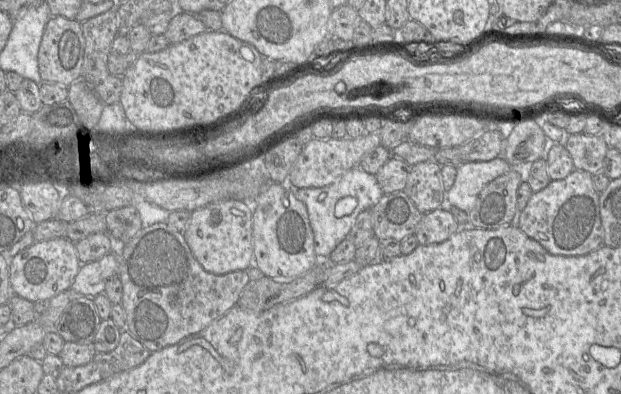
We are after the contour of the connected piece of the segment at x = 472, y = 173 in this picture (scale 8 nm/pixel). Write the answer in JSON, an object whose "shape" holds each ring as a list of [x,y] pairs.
{"shape":[[[501,156],[489,161],[462,162],[457,166],[454,184],[446,192],[446,203],[469,213],[482,189],[513,167]]]}

